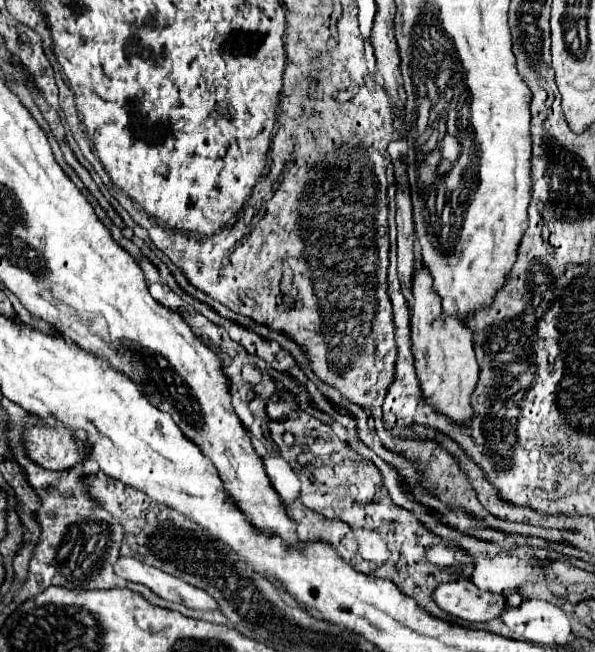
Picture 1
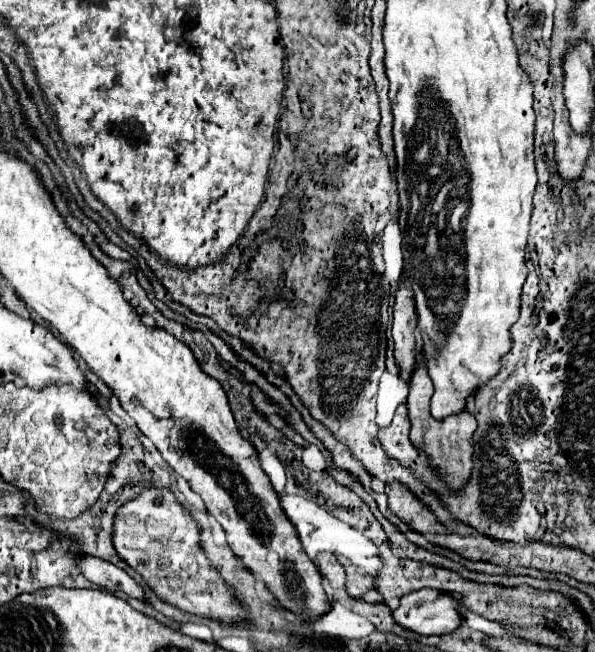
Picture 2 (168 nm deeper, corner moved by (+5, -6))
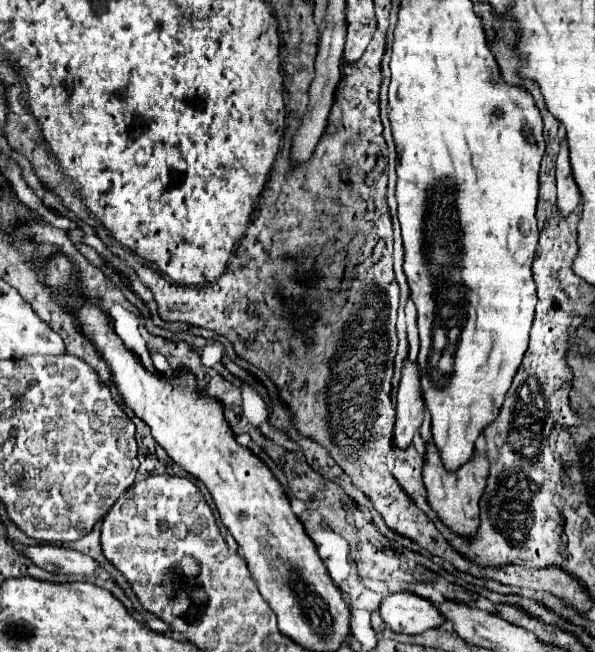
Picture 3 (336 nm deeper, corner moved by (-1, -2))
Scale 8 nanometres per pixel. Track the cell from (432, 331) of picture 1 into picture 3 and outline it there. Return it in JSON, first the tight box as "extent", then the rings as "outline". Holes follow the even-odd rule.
{"extent":[424,444,488,538],"outline":[[[434,444],[428,446],[426,458],[424,458],[424,484],[428,492],[428,504],[438,514],[444,526],[448,526],[450,532],[462,536],[462,538],[474,538],[478,526],[480,526],[480,496],[484,494],[486,480],[488,480],[488,460],[474,454],[474,458],[464,464],[456,472],[446,472],[440,460],[440,454]]]}

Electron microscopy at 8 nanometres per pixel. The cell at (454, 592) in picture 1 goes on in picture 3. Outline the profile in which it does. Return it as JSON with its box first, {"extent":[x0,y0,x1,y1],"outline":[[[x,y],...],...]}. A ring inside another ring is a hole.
{"extent":[380,592,444,634],"outline":[[[408,592],[384,598],[380,602],[380,618],[390,630],[402,634],[422,634],[444,622],[444,616],[428,600]]]}

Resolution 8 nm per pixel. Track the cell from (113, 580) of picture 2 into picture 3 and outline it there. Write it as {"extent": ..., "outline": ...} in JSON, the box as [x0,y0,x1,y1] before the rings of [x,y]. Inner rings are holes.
{"extent":[22,546,98,576],"outline":[[[28,546],[22,550],[26,558],[30,558],[38,568],[44,568],[46,572],[54,574],[76,574],[76,576],[88,576],[98,570],[98,564],[90,560],[88,556],[60,548],[60,546]]]}

